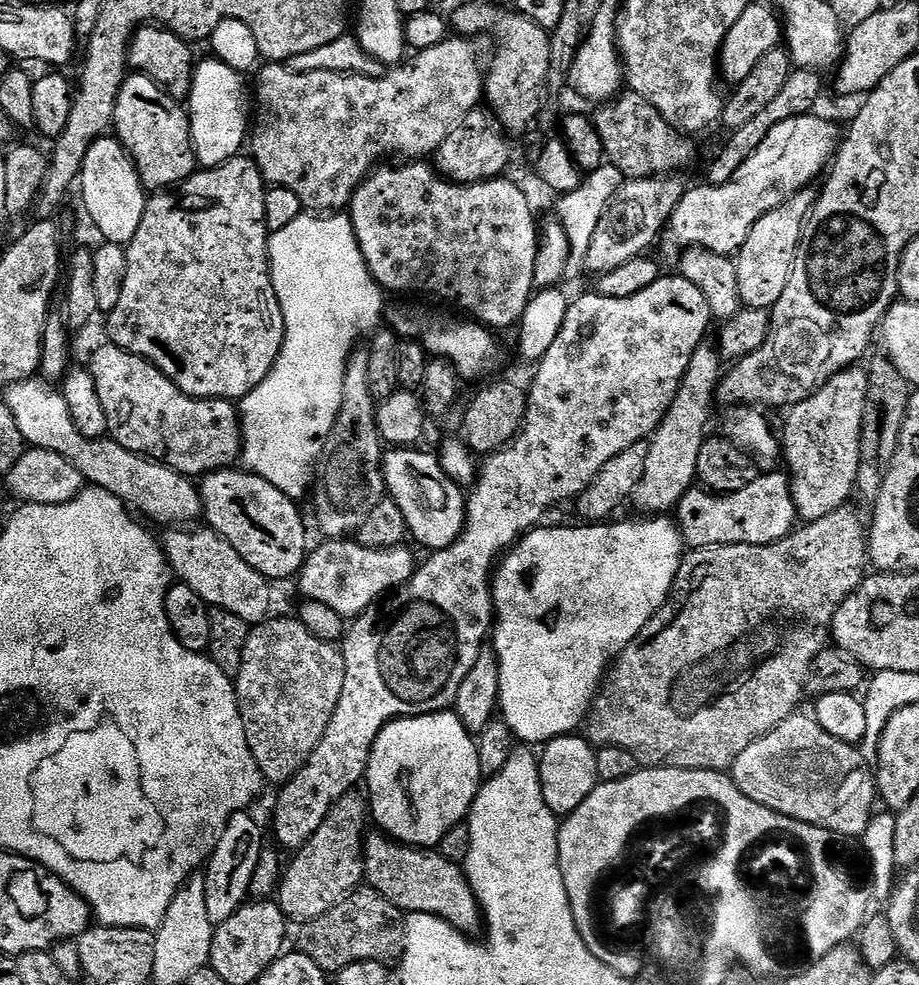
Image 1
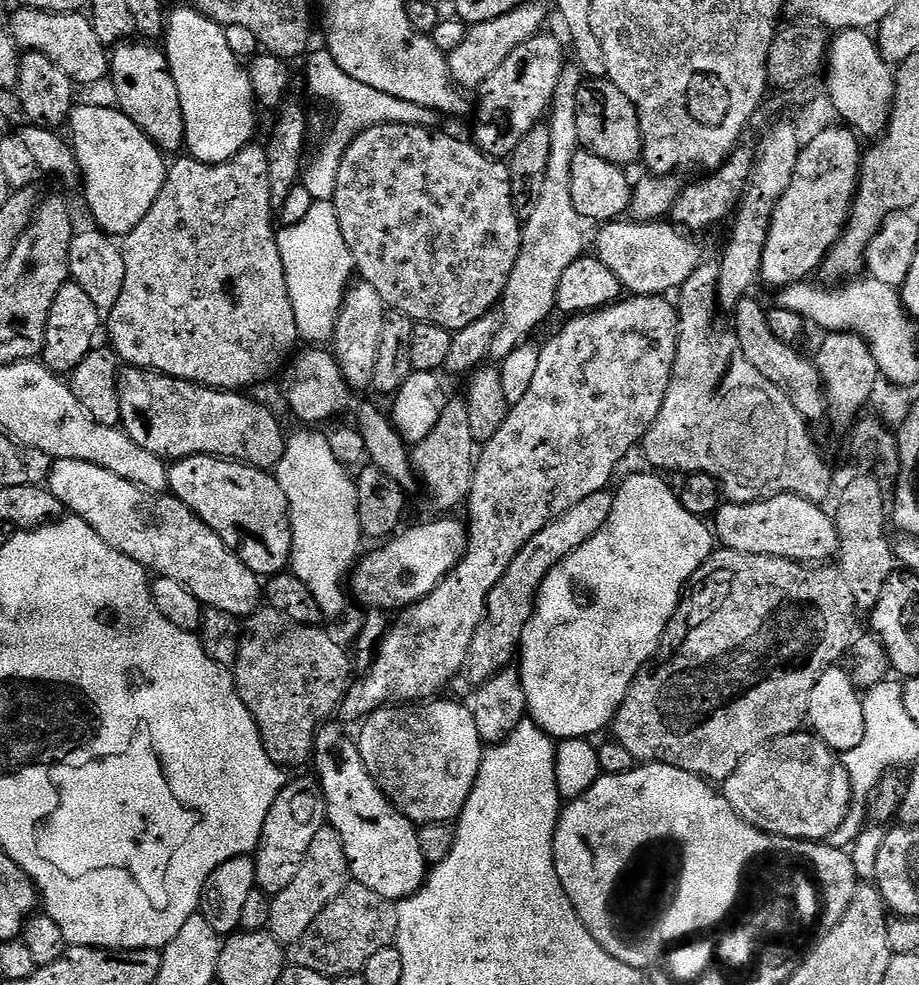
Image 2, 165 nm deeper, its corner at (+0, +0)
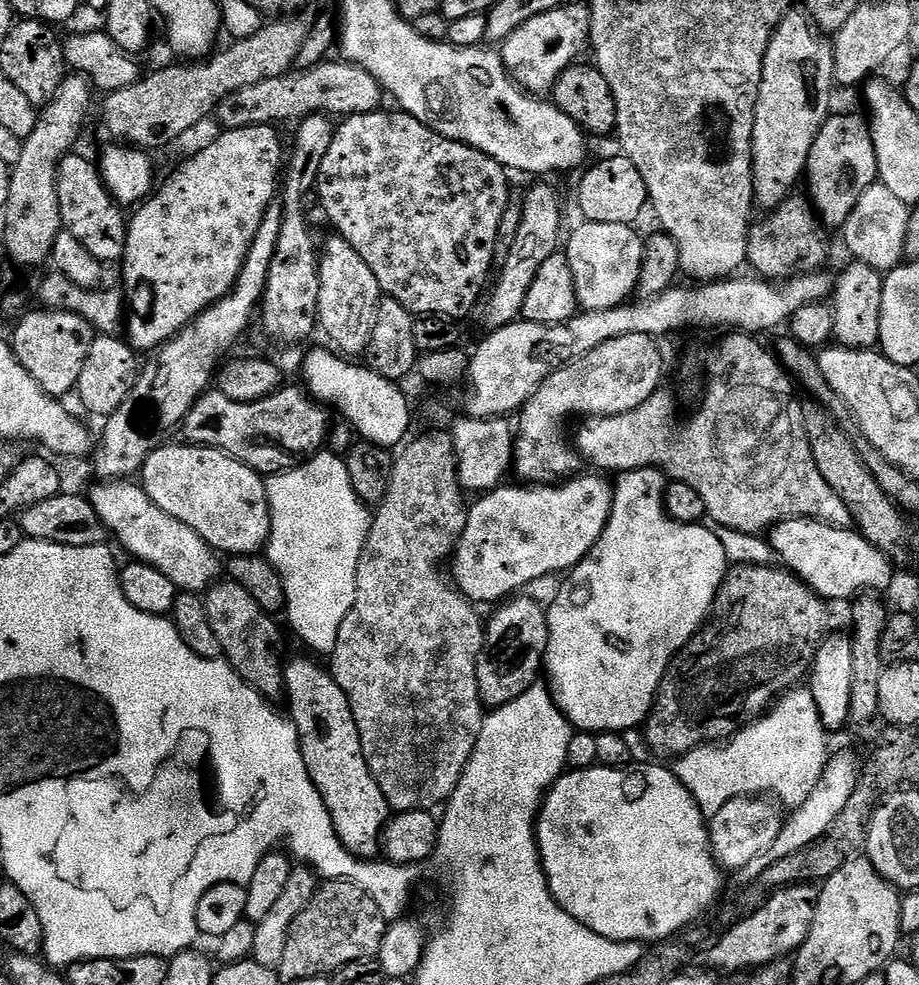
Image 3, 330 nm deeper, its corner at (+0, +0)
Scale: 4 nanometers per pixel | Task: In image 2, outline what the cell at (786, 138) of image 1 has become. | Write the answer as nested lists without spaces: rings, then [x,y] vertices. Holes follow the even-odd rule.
[[[608,222],[596,236],[595,255],[614,270],[629,293],[637,296],[664,296],[675,293],[701,263],[700,248],[689,233],[671,222]]]

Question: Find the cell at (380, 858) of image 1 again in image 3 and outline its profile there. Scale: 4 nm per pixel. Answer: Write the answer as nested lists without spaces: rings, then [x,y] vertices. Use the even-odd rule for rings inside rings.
[[[300,656],[283,665],[284,692],[288,696],[288,708],[292,724],[300,735],[302,758],[306,762],[306,770],[318,790],[322,794],[322,802],[326,802],[326,810],[330,810],[330,818],[334,822],[334,830],[350,850],[360,860],[375,860],[382,852],[384,827],[390,819],[390,809],[382,790],[378,790],[378,782],[374,782],[374,774],[370,774],[370,766],[366,766],[366,758],[362,754],[362,738],[358,734],[358,726],[354,722],[354,714],[350,710],[350,702],[333,678],[327,667],[319,668],[312,660]]]

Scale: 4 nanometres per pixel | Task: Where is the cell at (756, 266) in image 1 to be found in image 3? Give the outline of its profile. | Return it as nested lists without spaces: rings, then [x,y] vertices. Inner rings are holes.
[[[829,115],[818,138],[814,138],[806,169],[806,196],[812,201],[817,217],[829,229],[832,227],[840,230],[843,229],[846,218],[850,218],[850,210],[858,206],[858,198],[862,198],[862,194],[871,184],[877,183],[878,158],[874,154],[869,121],[863,115],[836,115]]]

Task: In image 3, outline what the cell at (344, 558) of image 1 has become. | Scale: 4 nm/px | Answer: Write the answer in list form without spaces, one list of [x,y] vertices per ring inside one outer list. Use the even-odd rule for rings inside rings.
[[[584,475],[551,486],[499,486],[481,495],[477,499],[480,501],[468,508],[468,525],[450,557],[451,579],[467,600],[477,606],[499,605],[543,576],[571,572],[578,562],[582,562],[582,558],[586,558],[586,554],[590,554],[598,538],[602,538],[602,530],[606,530],[614,488],[609,481],[608,484],[604,481],[607,479],[603,475]]]

